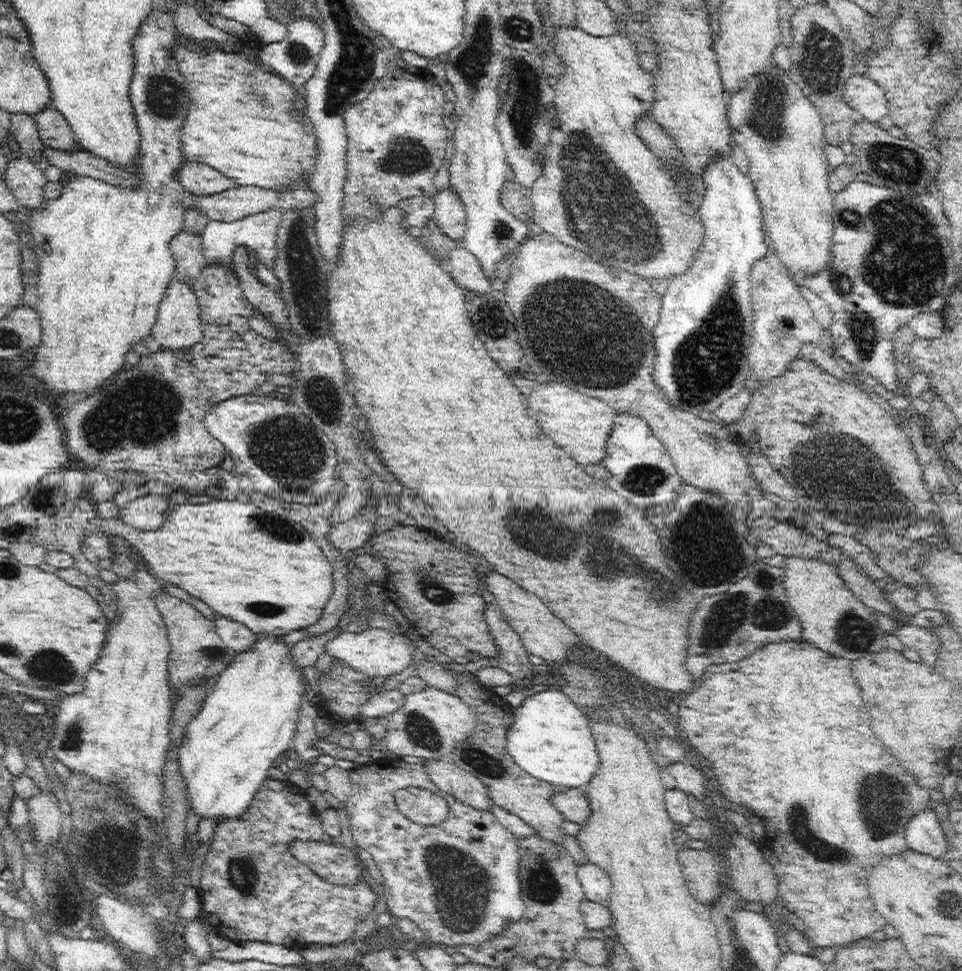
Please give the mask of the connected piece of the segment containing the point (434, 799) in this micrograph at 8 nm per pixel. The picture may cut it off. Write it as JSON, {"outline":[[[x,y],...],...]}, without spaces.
{"outline":[[[410,787],[395,792],[395,807],[402,818],[422,827],[441,826],[448,803],[430,790]]]}

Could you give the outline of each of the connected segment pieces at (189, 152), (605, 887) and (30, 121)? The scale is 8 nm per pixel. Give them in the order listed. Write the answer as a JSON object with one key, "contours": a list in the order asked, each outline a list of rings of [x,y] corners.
{"contours":[[[[200,47],[199,50],[186,50],[186,48],[177,48],[177,58],[179,58],[180,70],[186,79],[190,82],[190,92],[192,92],[192,116],[188,118],[188,128],[184,128],[184,151],[189,161],[198,161],[206,163],[233,178],[238,185],[256,185],[262,188],[280,190],[280,189],[298,189],[309,188],[310,182],[314,180],[318,172],[318,158],[320,158],[320,137],[316,132],[314,120],[308,115],[306,93],[302,91],[296,83],[292,83],[273,71],[268,65],[259,62],[256,56],[248,53],[224,53],[208,52],[205,53]]],[[[589,862],[578,867],[577,876],[588,900],[609,907],[613,887],[611,877],[602,867]]],[[[9,111],[9,129],[17,138],[21,150],[31,158],[44,146],[32,113]]]]}

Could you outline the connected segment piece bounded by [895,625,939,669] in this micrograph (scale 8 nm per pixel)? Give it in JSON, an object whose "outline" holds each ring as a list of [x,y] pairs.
{"outline":[[[906,625],[898,628],[895,634],[906,648],[918,652],[922,664],[935,668],[939,656],[939,644],[936,637],[932,636],[927,629]]]}

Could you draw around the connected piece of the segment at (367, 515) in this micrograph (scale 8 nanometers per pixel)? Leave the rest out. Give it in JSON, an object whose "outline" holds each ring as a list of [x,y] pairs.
{"outline":[[[376,503],[365,504],[350,520],[331,528],[330,539],[340,548],[344,556],[347,557],[352,550],[363,547],[372,538],[374,520],[381,517],[378,508]]]}

